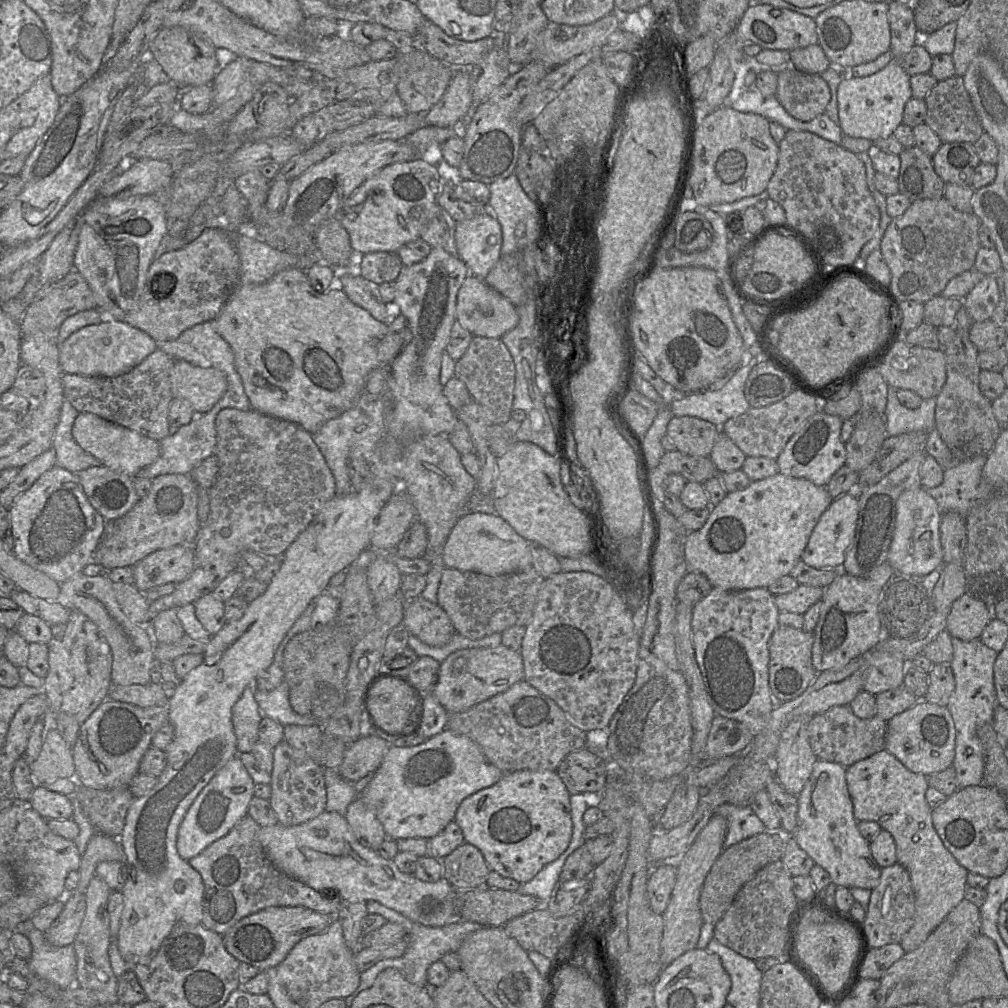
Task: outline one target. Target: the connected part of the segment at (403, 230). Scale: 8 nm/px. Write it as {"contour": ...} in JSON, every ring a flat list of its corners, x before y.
{"contour":[[422,159,396,162,377,171,350,194,338,215,349,234,352,249,362,255,381,251,397,253,404,244,420,238,423,229,437,212,437,197,442,185,443,177,438,169]]}

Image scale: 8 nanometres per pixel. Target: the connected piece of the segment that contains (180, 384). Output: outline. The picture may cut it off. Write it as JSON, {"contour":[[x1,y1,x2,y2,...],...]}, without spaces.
{"contour":[[184,360,173,361,170,379,174,398,186,400,197,414,208,412,227,389,220,370,194,366]]}

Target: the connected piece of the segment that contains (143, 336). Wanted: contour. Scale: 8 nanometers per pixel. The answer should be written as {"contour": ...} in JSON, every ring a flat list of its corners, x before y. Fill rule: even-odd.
{"contour":[[107,319,81,328,59,344,59,364,62,371,68,374,117,377,138,366,157,348,158,344,142,330,120,320]]}

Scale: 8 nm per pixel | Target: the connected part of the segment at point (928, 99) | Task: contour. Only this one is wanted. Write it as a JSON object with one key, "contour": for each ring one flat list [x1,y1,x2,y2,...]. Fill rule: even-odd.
{"contour":[[954,75,938,81,924,98,926,116,924,123,939,137,942,143,974,143,984,132,979,117,964,87,963,77]]}

